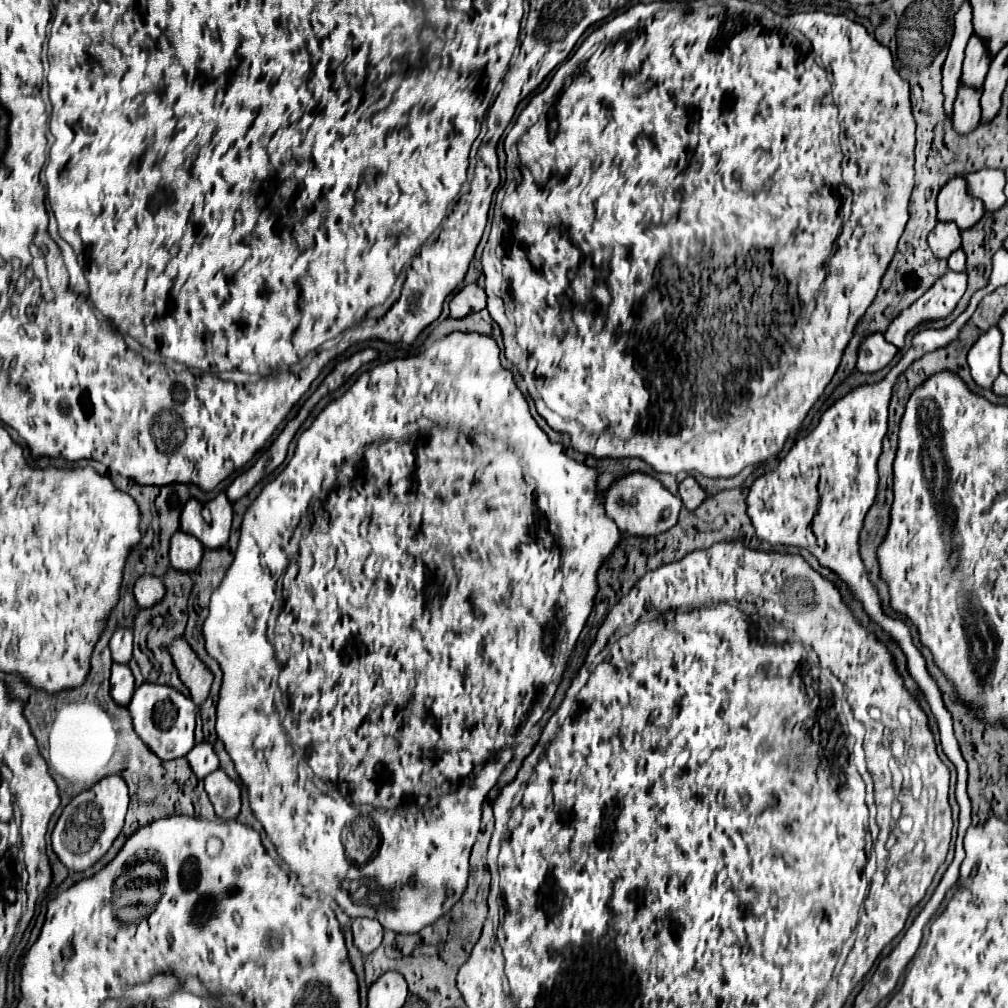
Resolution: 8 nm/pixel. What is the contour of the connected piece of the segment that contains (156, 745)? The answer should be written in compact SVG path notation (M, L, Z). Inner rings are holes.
M141 683L139 687L135 687L127 711L131 713L137 737L161 759L167 761L183 757L195 745L195 703L183 693L179 693L175 687L159 683Z

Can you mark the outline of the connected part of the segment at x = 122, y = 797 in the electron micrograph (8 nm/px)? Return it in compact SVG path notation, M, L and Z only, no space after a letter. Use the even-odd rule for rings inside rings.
M107 775L89 791L79 793L61 813L57 827L51 835L53 851L59 855L61 863L75 873L87 871L93 867L111 847L115 837L123 829L123 821L129 807L129 789L123 777Z

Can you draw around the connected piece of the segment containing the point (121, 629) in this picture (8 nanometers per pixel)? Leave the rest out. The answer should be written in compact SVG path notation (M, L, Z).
M117 625L109 641L109 649L115 663L129 663L133 649L133 631L125 625Z

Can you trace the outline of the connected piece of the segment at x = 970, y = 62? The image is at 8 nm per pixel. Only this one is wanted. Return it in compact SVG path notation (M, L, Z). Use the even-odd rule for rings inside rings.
M971 37L965 49L965 61L963 61L963 73L961 83L971 89L983 89L983 81L989 69L987 61L987 49L983 49L983 41L979 37Z

